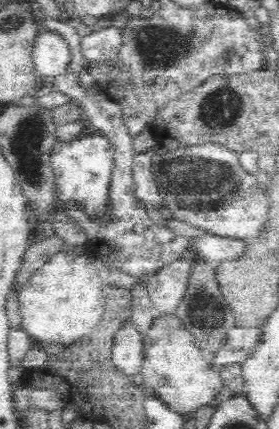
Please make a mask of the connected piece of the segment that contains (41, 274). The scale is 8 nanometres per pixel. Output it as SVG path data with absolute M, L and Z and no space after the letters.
M63 242L61 248L30 276L18 294L21 329L38 346L43 342L71 344L73 340L89 334L102 319L104 287L90 258L81 249Z

